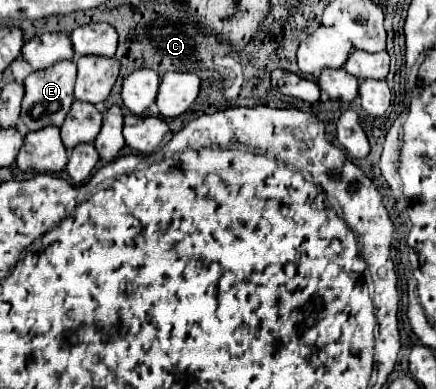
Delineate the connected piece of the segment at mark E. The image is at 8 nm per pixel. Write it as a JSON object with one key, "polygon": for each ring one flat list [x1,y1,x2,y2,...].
{"polygon":[[57,61,51,67,33,71,25,79,25,83,23,83,25,97,23,97,23,105,21,105,21,119,25,121,29,131,37,131,37,129,43,129,47,125,57,125,57,127,63,125,63,119,69,113,71,103,73,103,75,75,77,75,75,61]]}

